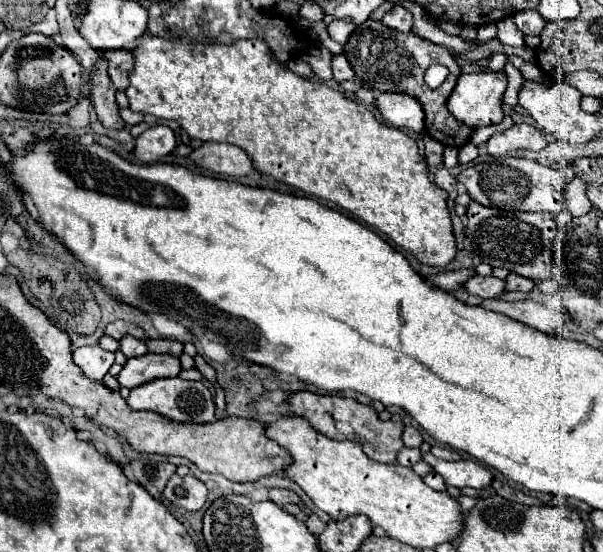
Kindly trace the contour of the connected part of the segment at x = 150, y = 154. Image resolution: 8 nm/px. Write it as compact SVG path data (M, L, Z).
M156 125L146 129L140 137L136 137L136 157L142 163L156 163L160 157L172 153L176 147L176 135L166 125Z

